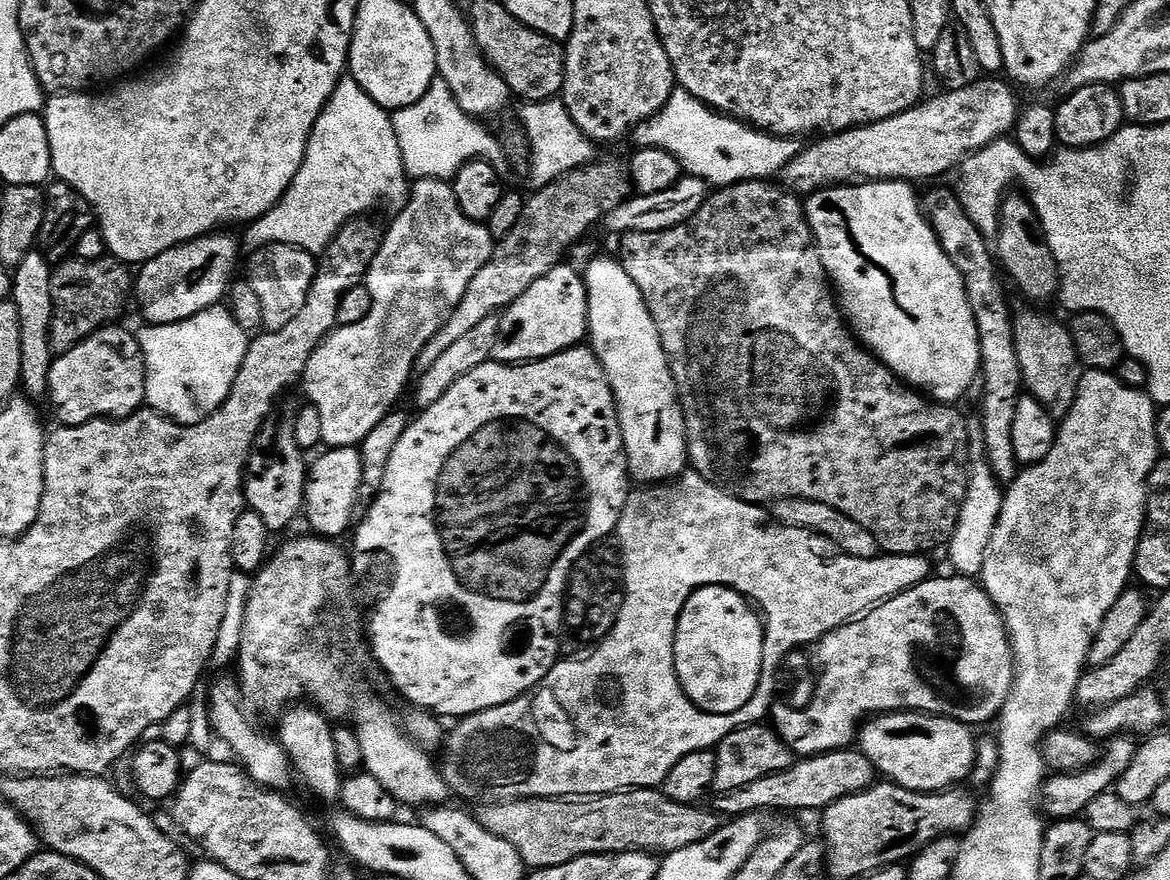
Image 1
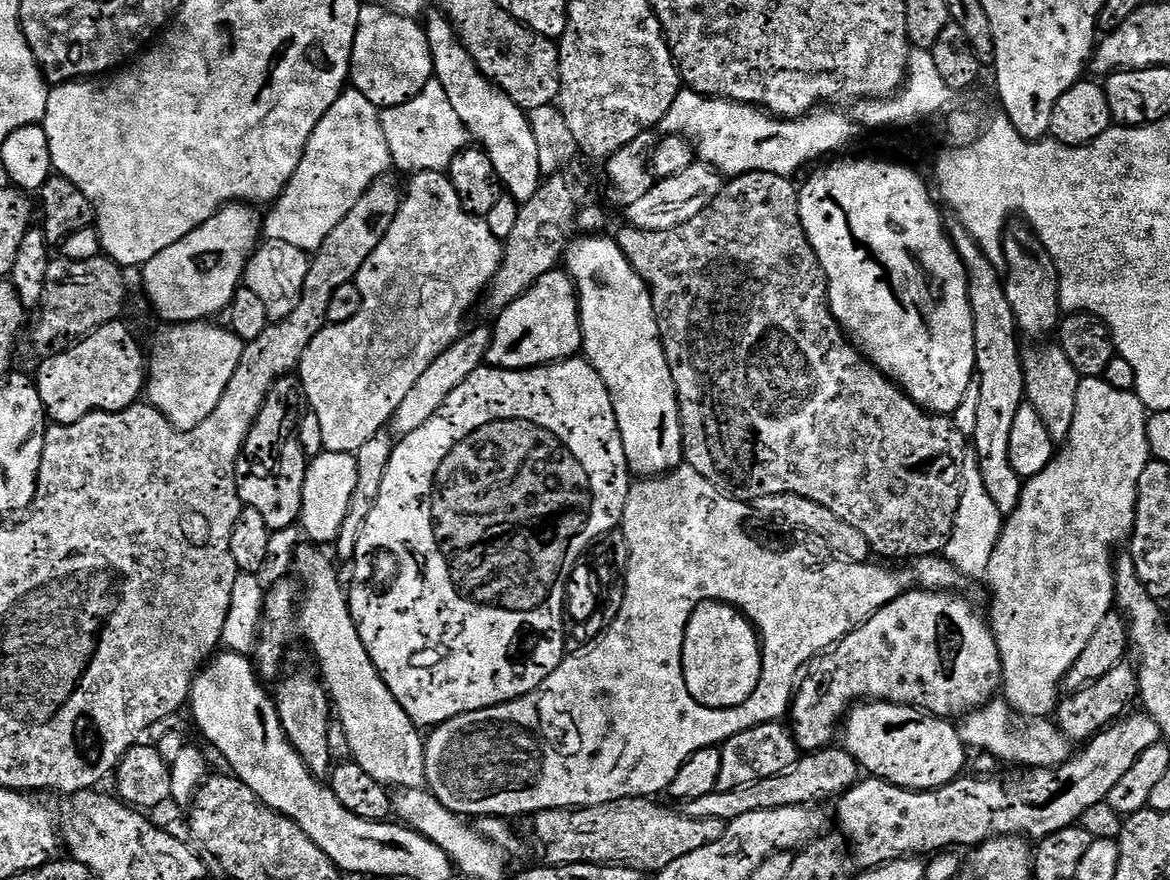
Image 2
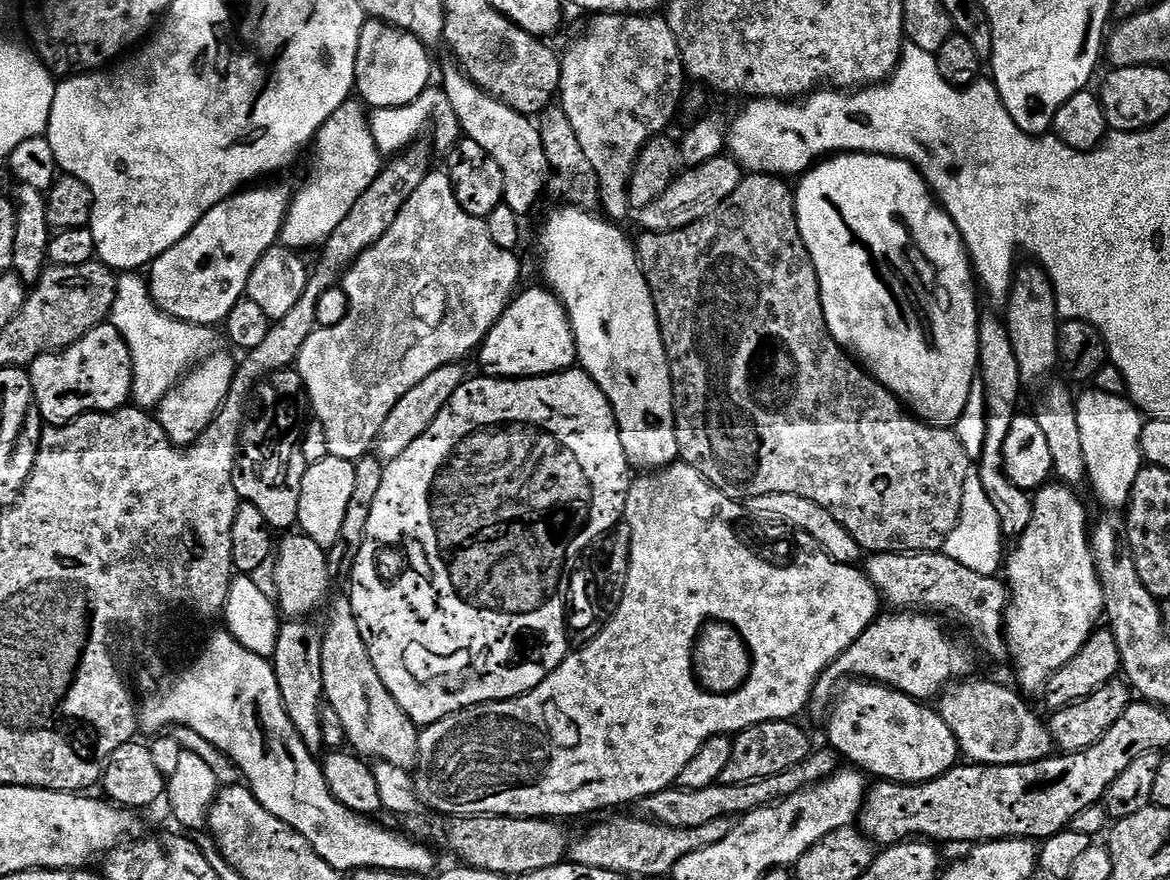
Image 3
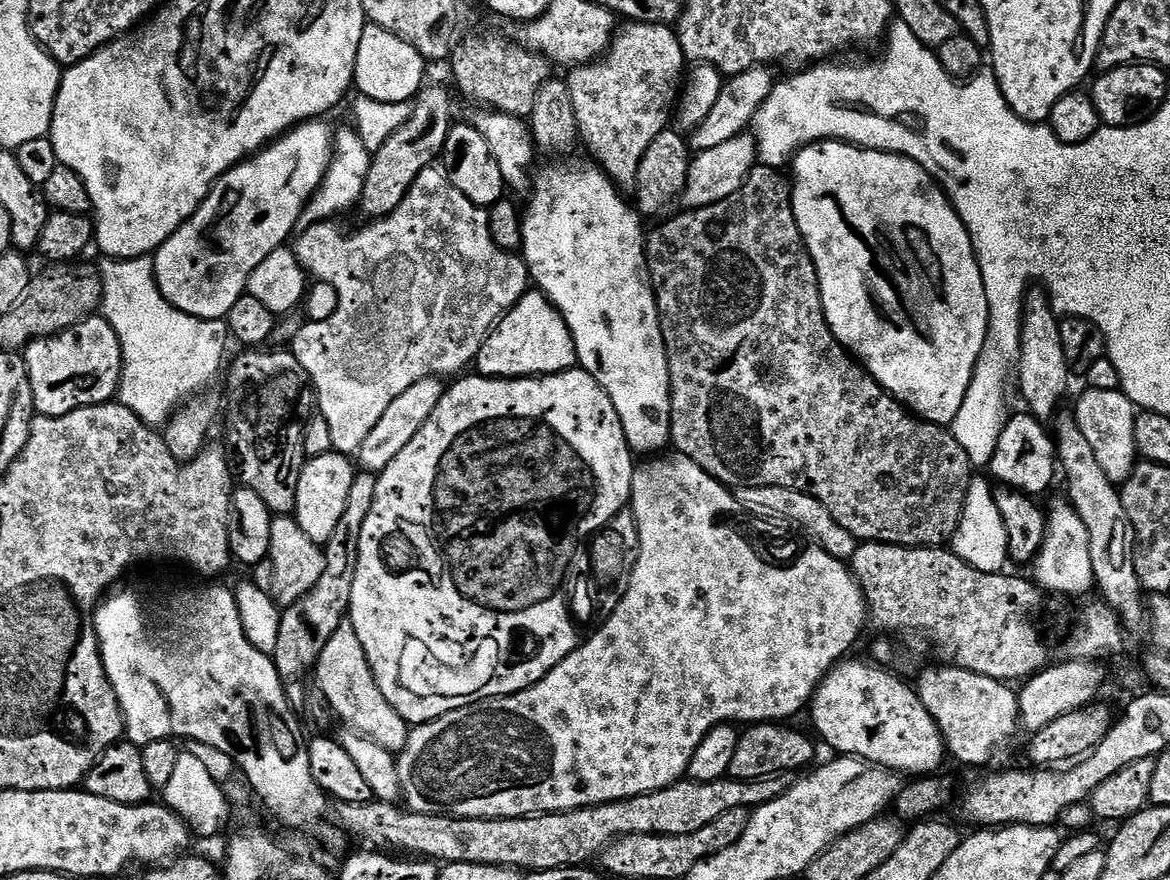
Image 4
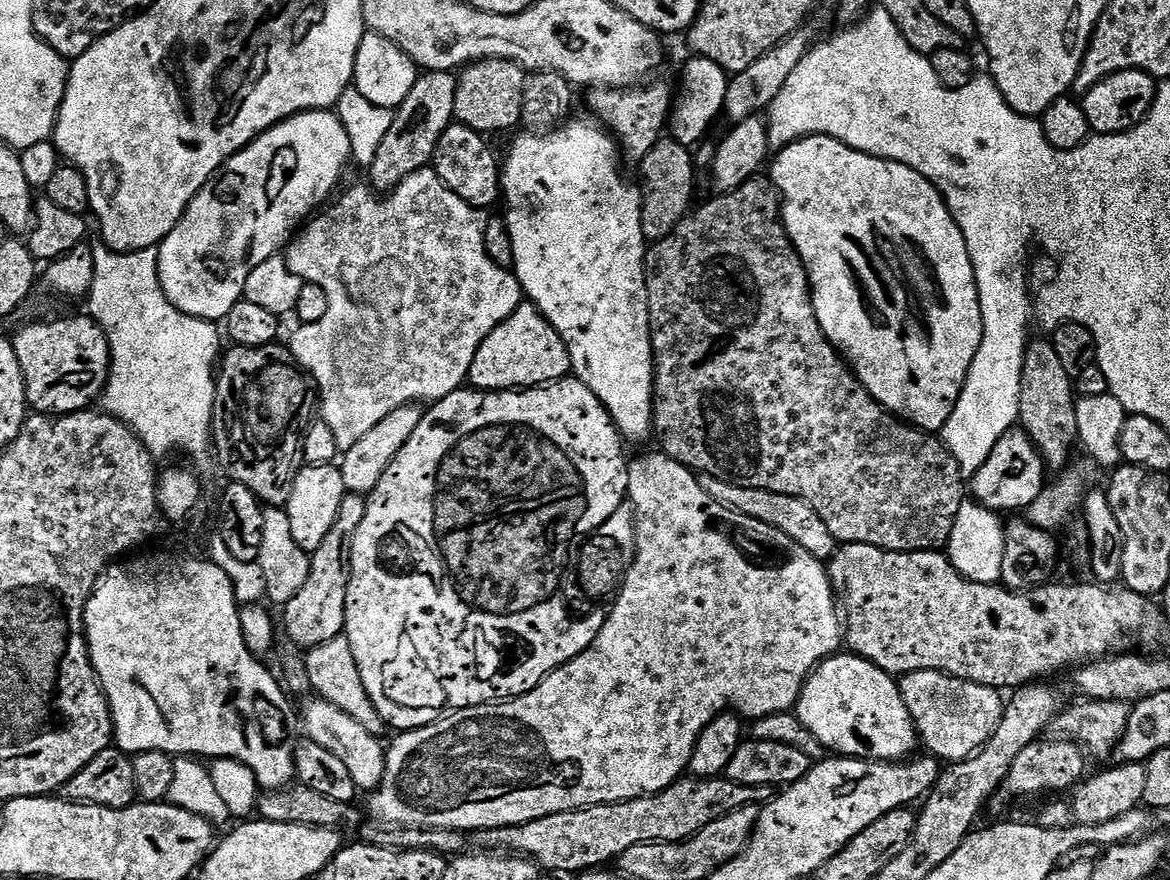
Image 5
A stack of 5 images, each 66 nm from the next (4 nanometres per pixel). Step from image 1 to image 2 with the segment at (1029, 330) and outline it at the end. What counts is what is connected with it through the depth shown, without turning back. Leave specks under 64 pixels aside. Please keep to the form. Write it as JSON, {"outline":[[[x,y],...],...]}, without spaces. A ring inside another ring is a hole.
{"outline":[[[1044,342],[1023,353],[1024,361],[1024,398],[1027,404],[1038,410],[1050,438],[1054,442],[1067,440],[1070,428],[1074,426],[1074,406],[1078,406],[1078,386],[1081,377],[1074,370],[1070,358],[1055,343]]]}

